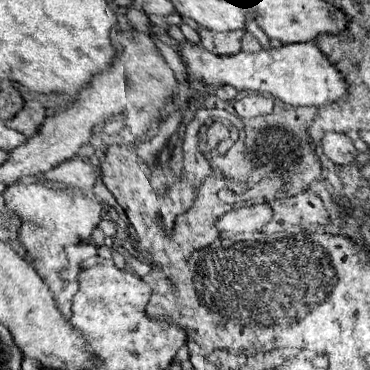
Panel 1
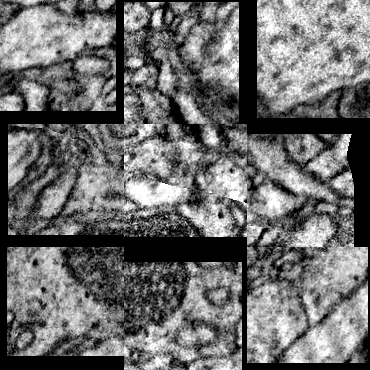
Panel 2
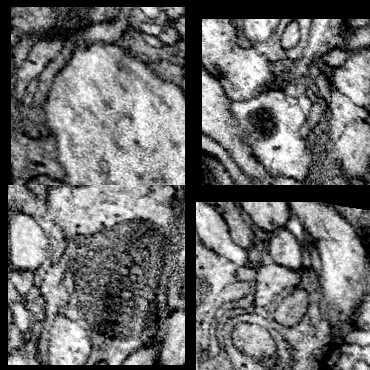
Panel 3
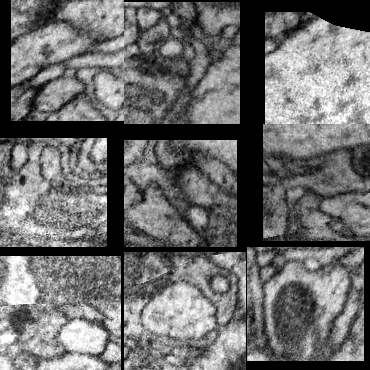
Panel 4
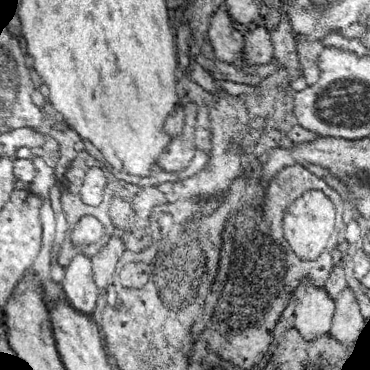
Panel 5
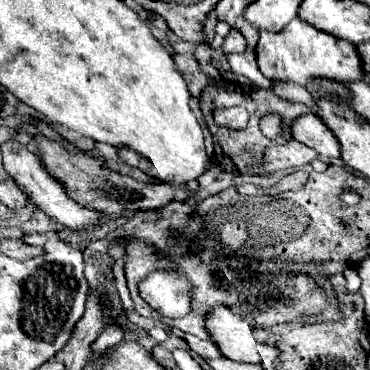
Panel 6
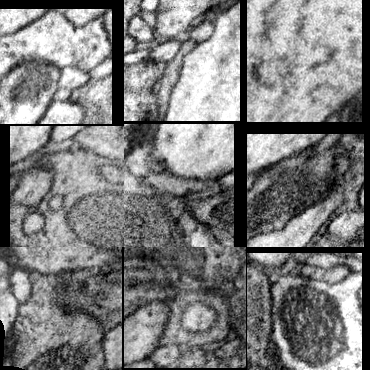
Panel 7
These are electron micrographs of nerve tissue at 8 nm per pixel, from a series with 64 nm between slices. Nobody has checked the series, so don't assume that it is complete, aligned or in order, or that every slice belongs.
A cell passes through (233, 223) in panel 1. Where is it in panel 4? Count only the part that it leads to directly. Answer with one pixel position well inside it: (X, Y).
(156, 217)

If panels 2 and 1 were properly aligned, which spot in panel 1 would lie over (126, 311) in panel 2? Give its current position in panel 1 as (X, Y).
(257, 311)

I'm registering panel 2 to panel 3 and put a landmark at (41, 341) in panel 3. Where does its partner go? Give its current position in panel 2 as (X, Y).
(196, 361)

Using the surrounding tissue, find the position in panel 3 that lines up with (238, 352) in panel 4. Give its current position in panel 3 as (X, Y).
(230, 71)

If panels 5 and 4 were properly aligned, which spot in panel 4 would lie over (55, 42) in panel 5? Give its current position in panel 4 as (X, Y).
(313, 52)

